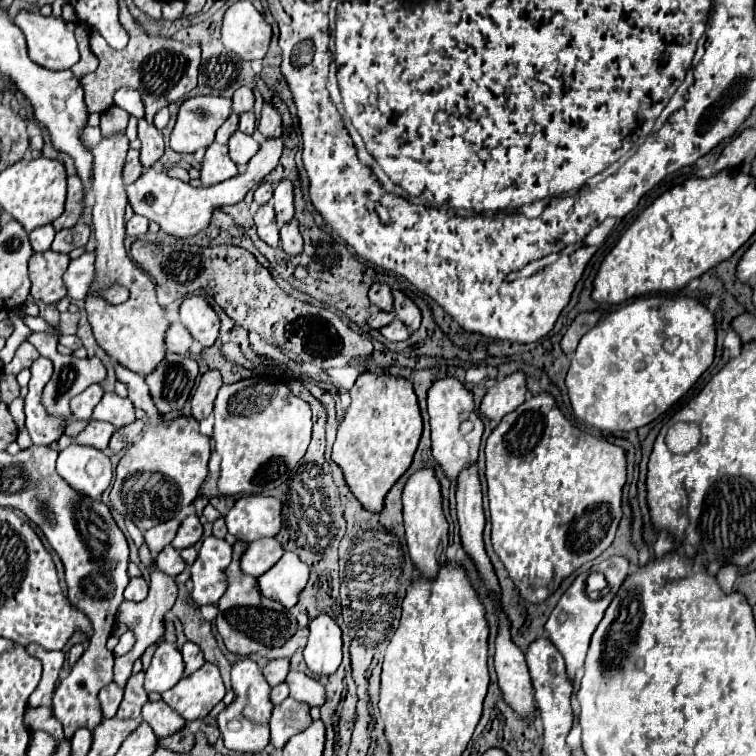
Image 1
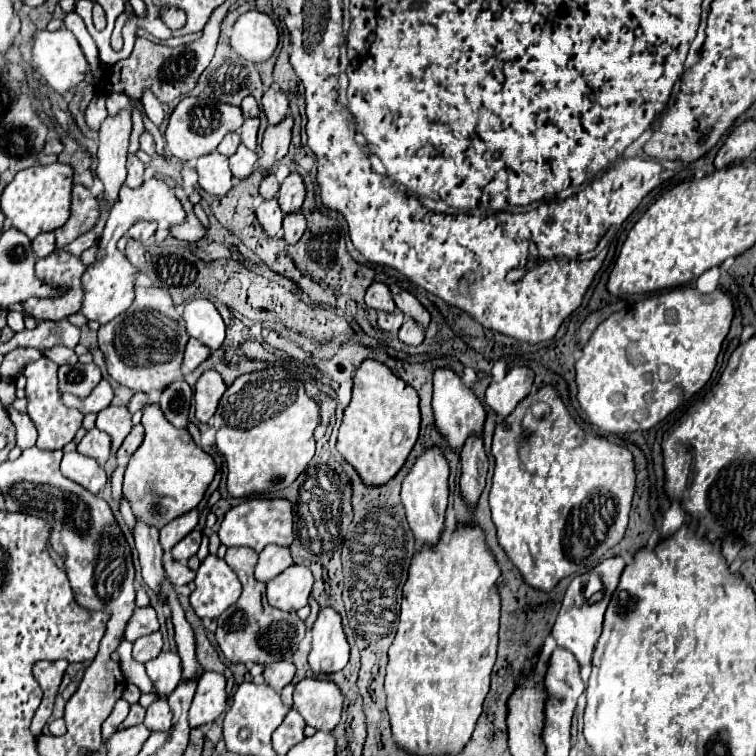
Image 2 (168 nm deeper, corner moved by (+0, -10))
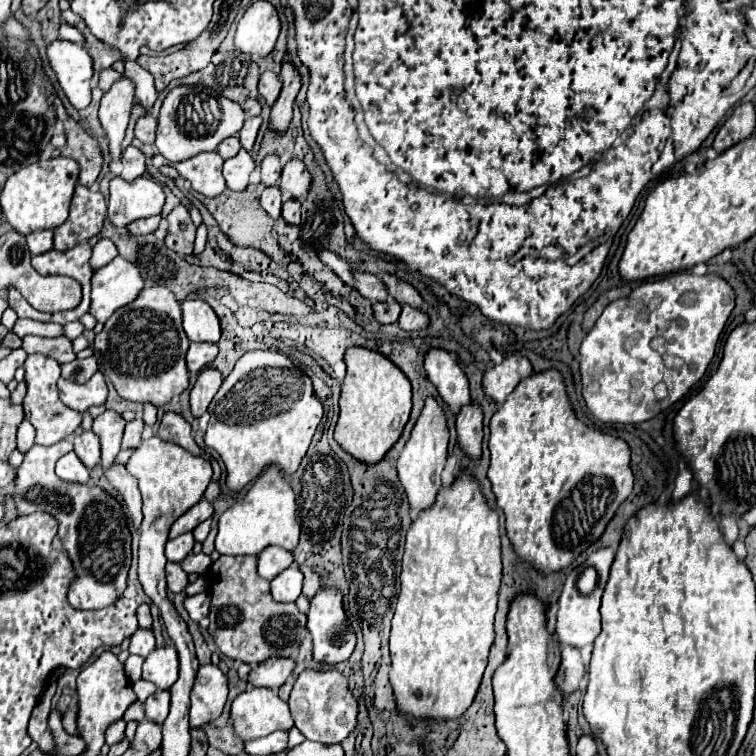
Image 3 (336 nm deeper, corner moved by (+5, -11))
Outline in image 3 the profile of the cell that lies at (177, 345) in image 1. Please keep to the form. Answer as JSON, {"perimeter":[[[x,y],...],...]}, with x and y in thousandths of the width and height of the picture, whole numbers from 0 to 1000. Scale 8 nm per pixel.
{"perimeter":[[[253,452],[247,463],[247,489],[250,492],[263,492],[274,481],[279,481],[287,471],[287,455],[276,452]]]}

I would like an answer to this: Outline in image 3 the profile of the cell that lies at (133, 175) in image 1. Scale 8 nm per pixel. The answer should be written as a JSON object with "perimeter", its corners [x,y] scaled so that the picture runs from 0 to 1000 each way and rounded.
{"perimeter":[[[168,193],[163,198],[160,214],[163,214],[163,228],[160,228],[163,238],[176,241],[179,235],[189,233],[189,228],[192,228],[192,204],[187,198],[181,198],[176,193]]]}

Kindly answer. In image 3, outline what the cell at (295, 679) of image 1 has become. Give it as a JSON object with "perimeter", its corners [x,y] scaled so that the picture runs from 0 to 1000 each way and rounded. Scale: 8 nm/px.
{"perimeter":[[[446,886],[398,889],[382,921],[382,937],[390,960],[401,968],[406,979],[443,984],[451,981],[472,958],[472,929],[459,910],[459,897]]]}

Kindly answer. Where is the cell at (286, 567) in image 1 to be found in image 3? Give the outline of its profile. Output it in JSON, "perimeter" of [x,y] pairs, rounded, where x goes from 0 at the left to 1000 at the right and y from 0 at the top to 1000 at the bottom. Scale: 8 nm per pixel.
{"perimeter":[[[382,749],[358,767],[358,788],[364,796],[390,796],[398,788],[401,759],[393,749]]]}

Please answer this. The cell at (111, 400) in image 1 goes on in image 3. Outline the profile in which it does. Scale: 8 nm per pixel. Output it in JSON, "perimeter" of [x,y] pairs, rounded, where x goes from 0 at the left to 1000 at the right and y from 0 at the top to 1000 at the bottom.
{"perimeter":[[[139,542],[123,556],[123,571],[134,577],[134,614],[136,622],[144,622],[155,598],[160,595],[160,579],[163,579],[165,556],[160,548],[149,542]]]}

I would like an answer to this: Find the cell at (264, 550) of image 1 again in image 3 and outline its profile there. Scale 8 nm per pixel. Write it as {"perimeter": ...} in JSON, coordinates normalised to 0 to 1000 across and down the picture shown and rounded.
{"perimeter":[[[369,722],[351,725],[340,738],[343,738],[340,757],[351,767],[361,767],[369,757],[374,757],[377,751],[382,751],[388,746],[388,733]]]}

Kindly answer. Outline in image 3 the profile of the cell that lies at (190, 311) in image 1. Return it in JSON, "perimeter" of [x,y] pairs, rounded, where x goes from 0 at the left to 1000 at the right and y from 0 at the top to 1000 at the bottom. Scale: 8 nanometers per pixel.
{"perimeter":[[[253,394],[242,399],[242,437],[253,452],[290,452],[290,421],[282,407],[266,397]]]}

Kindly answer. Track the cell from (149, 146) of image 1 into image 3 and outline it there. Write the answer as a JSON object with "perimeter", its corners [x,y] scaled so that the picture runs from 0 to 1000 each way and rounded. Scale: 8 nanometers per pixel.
{"perimeter":[[[194,151],[181,159],[179,183],[184,183],[189,190],[202,190],[205,188],[205,169],[208,169],[208,159]]]}

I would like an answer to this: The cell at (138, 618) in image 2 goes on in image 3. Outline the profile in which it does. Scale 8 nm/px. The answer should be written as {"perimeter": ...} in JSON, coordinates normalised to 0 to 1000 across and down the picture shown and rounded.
{"perimeter":[[[181,831],[181,836],[171,844],[171,862],[194,868],[205,857],[205,841],[200,831]]]}

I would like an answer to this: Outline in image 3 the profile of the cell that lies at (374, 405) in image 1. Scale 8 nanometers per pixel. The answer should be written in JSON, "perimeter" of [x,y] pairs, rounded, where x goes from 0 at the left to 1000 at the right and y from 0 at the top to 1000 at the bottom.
{"perimeter":[[[462,460],[456,468],[456,481],[459,481],[459,497],[456,497],[456,505],[451,513],[451,526],[448,526],[451,545],[448,545],[448,556],[443,563],[443,582],[470,608],[475,608],[480,614],[499,614],[530,579],[533,566],[541,556],[544,508],[541,508],[538,497],[517,476],[512,476],[507,468],[485,463],[485,460]]]}

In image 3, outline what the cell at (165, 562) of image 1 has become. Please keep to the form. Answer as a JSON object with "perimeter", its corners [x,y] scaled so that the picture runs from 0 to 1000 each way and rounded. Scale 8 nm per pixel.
{"perimeter":[[[221,743],[221,778],[226,783],[242,783],[245,775],[250,772],[247,767],[247,757],[239,751],[239,746],[231,743]]]}

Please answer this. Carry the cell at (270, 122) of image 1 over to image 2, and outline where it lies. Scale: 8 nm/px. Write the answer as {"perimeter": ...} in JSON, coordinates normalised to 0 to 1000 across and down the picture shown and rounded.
{"perimeter":[[[357,115],[347,126],[347,142],[349,142],[349,149],[354,155],[354,163],[365,165],[381,149],[381,126],[368,115]]]}

